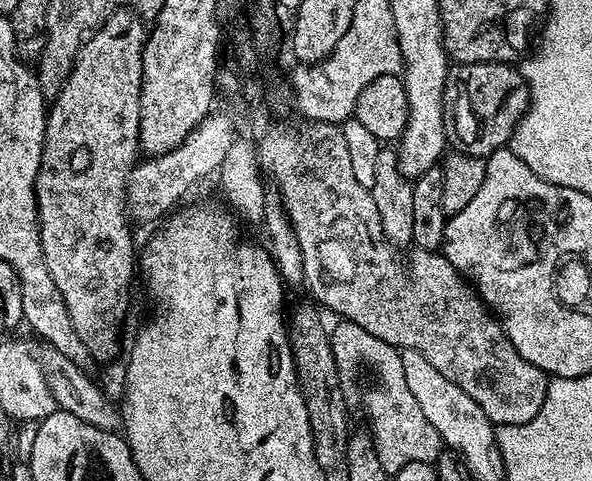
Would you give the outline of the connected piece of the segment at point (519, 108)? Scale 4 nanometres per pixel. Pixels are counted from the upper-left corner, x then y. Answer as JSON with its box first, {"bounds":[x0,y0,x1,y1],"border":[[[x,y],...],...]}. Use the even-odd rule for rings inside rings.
{"bounds":[442,62,530,156],"border":[[[495,62],[454,63],[446,72],[446,84],[442,94],[446,142],[454,151],[462,151],[466,155],[493,156],[509,144],[511,137],[514,136],[516,125],[524,117],[529,104],[530,90],[517,66]]]}

